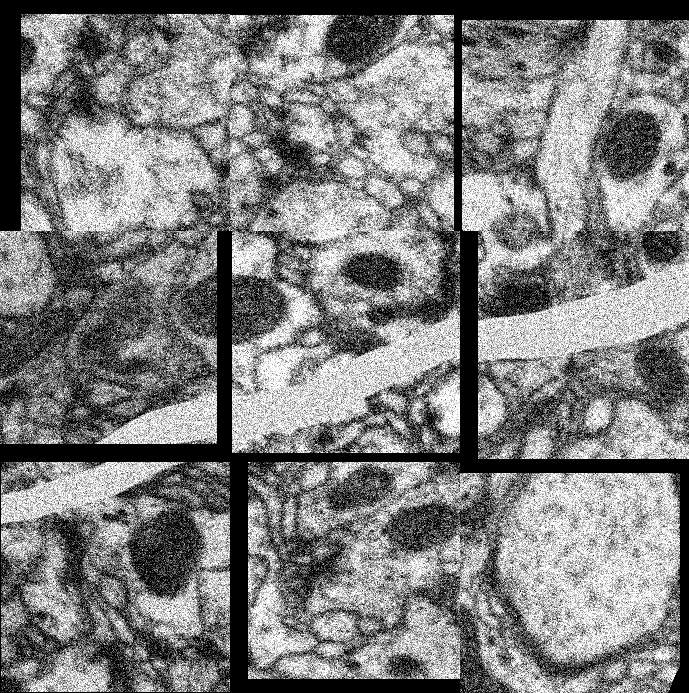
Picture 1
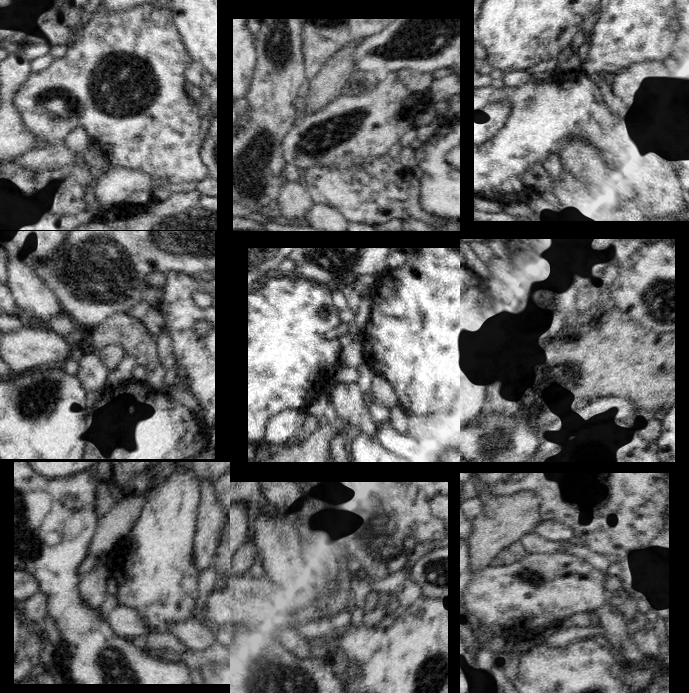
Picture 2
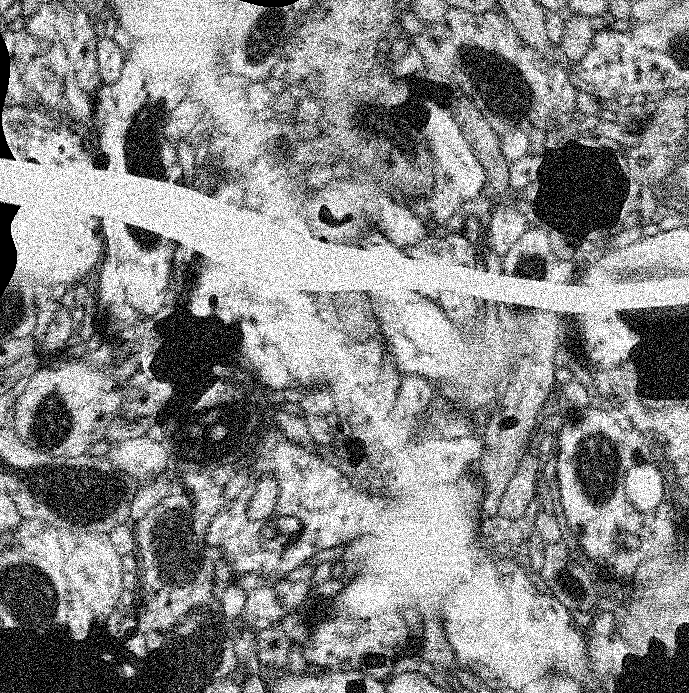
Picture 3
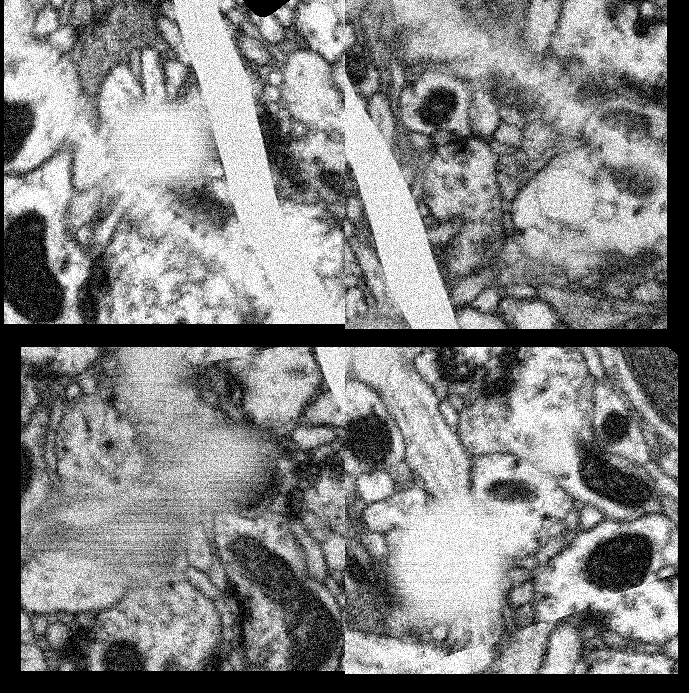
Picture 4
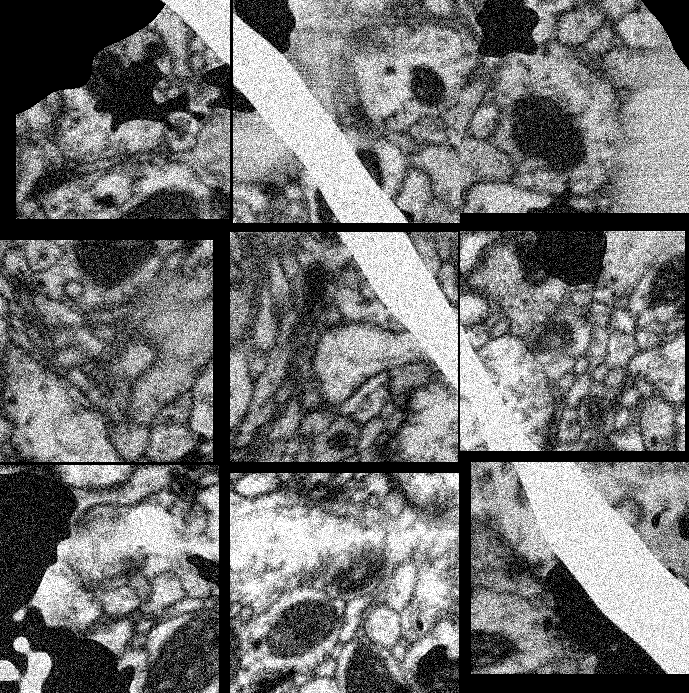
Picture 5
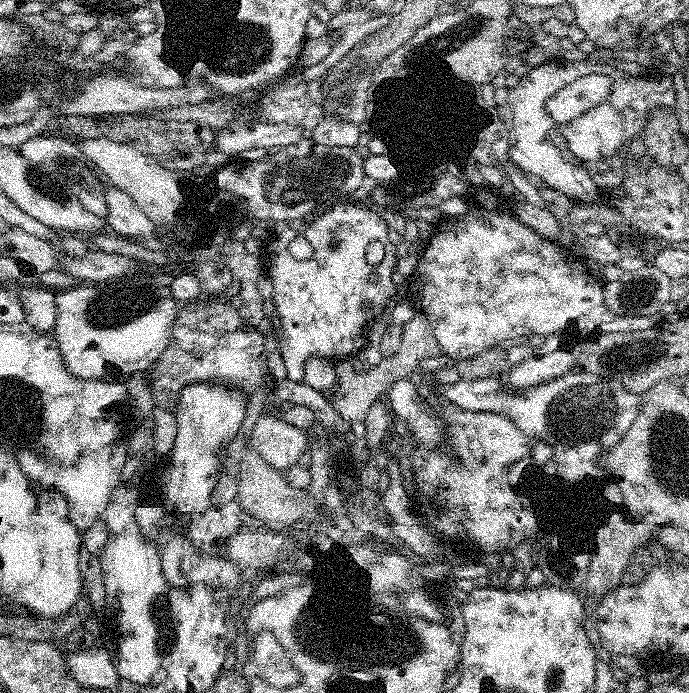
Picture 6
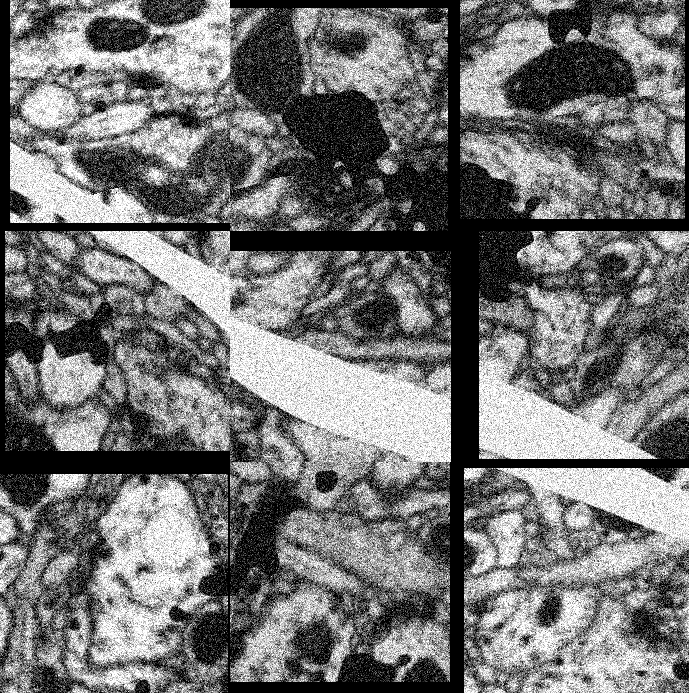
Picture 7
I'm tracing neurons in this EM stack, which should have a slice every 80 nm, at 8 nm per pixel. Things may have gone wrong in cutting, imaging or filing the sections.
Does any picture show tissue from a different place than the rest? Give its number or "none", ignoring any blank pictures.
1

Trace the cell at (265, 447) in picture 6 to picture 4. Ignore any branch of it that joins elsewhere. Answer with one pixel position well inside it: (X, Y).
(485, 119)

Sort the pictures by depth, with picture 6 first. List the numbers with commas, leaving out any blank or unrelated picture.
6, 2, 5, 3, 7, 4

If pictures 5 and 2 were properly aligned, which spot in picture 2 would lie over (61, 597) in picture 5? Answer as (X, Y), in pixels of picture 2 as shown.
(56, 427)

